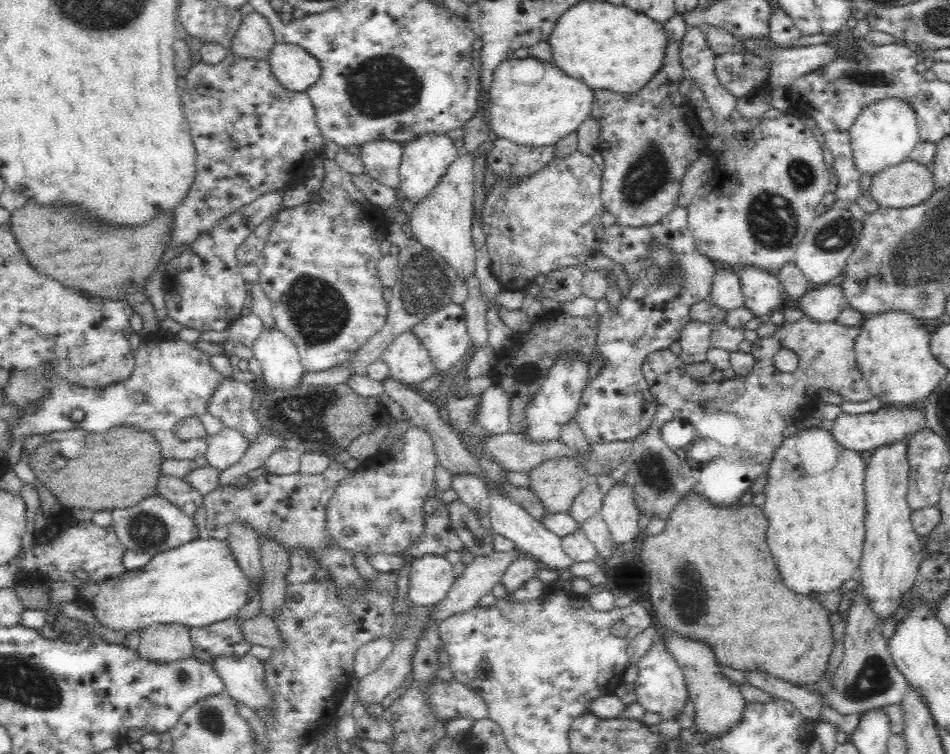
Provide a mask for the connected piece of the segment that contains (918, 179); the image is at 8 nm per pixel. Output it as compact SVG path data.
M909 159L871 175L869 192L880 207L908 208L922 204L934 191L932 171Z

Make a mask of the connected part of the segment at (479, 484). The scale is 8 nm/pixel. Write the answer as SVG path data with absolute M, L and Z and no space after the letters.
M452 474L452 489L458 494L459 501L483 519L488 518L489 497L485 482L477 474Z

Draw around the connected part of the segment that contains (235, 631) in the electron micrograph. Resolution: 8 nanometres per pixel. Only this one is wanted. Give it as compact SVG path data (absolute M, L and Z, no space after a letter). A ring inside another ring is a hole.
M236 616L210 626L191 629L191 642L196 650L226 656L244 656L251 652L251 643L242 637Z

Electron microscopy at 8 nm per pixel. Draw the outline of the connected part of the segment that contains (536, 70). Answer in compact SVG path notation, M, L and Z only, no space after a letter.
M510 58L502 61L493 71L488 90L490 130L497 138L518 145L552 146L591 116L595 90L584 82L566 75L554 61L536 58Z

